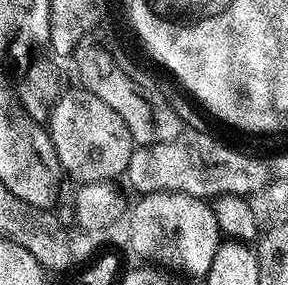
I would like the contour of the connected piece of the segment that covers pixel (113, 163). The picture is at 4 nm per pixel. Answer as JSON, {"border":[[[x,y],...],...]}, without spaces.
{"border":[[[83,87],[75,88],[65,88],[61,92],[46,122],[54,151],[58,151],[61,170],[80,185],[123,178],[134,148],[130,131],[126,131],[126,123],[122,123],[118,111],[102,103],[98,95]]]}

